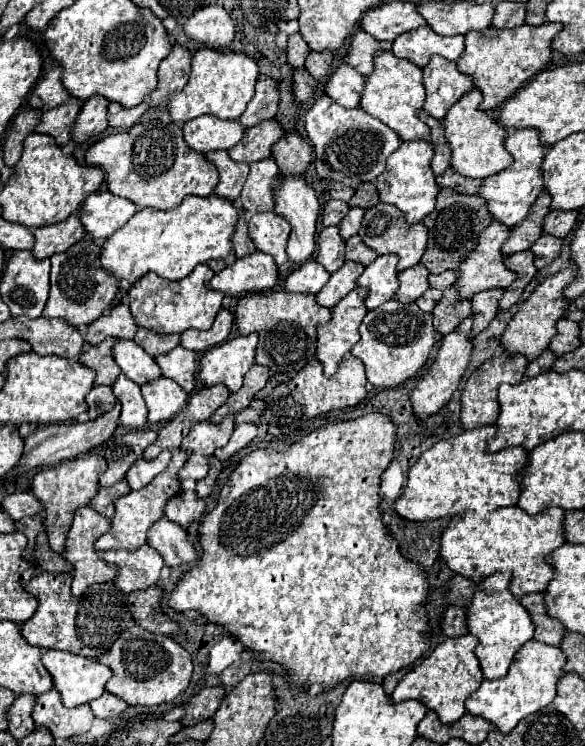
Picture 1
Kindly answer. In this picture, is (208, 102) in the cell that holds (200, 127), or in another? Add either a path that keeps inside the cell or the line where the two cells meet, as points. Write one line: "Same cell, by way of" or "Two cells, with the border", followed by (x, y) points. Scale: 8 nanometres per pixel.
Two cells, with the border (182, 124), (207, 114), (218, 116), (223, 120), (239, 119)

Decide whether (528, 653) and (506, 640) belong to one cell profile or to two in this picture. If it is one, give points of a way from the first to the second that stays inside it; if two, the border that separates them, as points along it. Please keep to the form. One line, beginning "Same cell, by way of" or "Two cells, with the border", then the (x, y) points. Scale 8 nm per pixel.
Two cells, with the border (484, 679), (496, 680), (504, 678), (509, 671), (509, 666), (511, 666), (517, 650), (523, 644), (533, 639)

